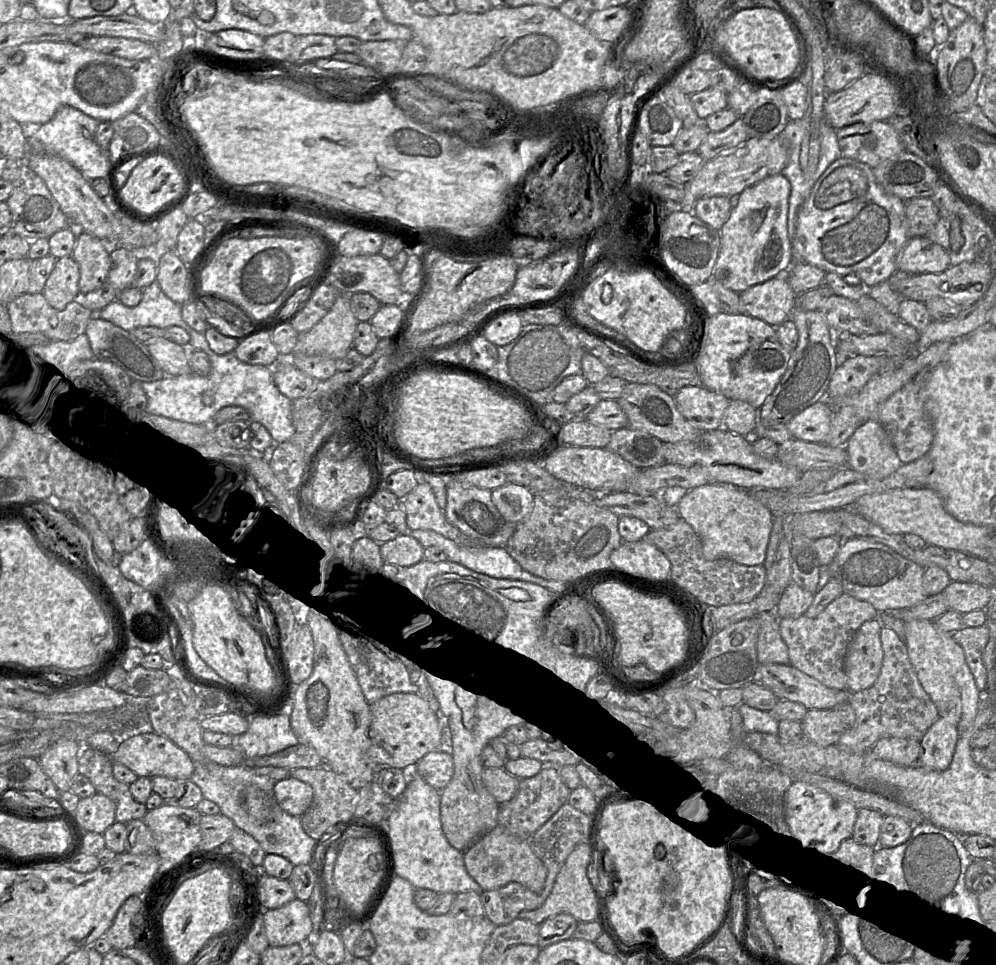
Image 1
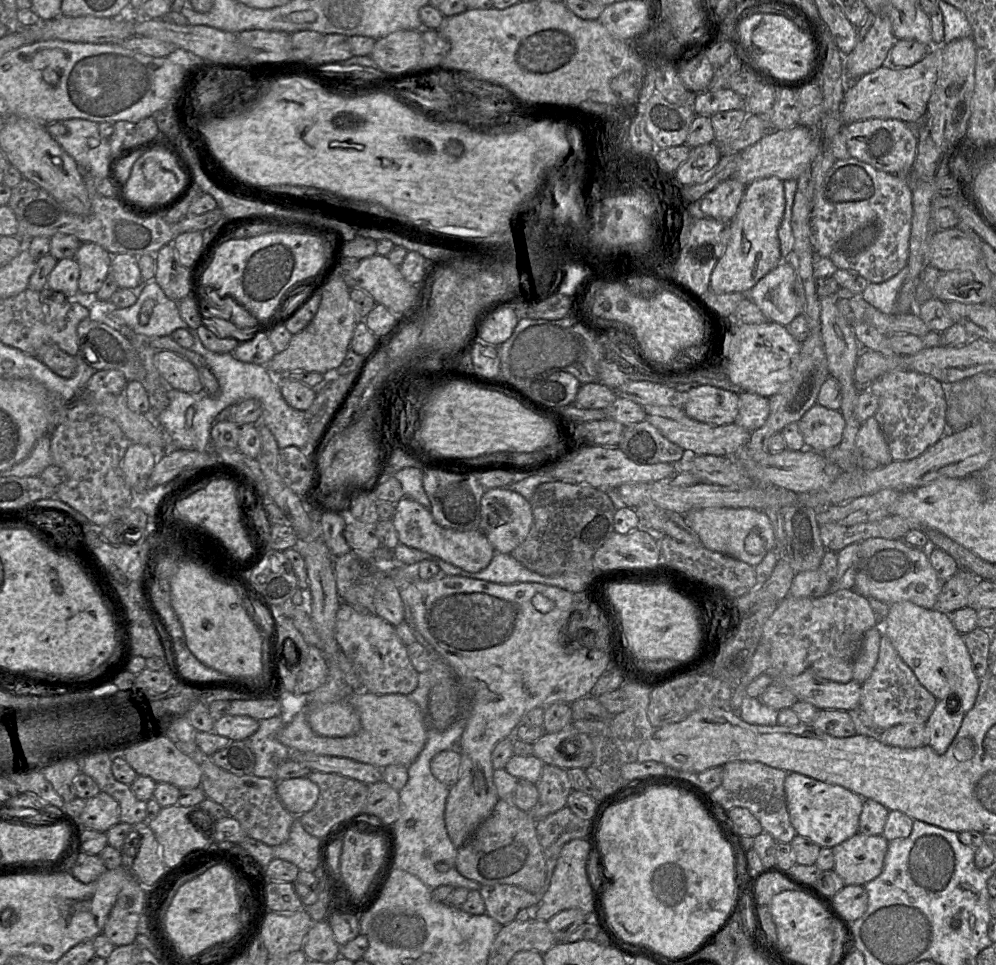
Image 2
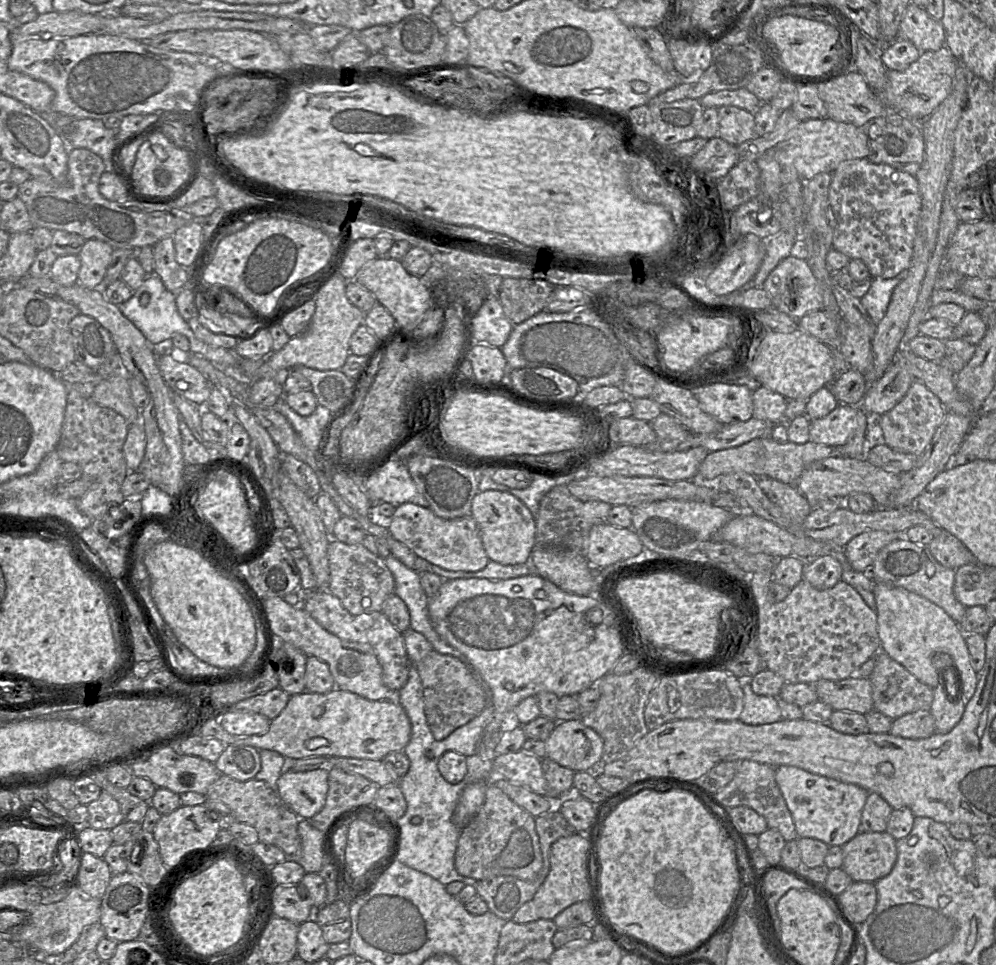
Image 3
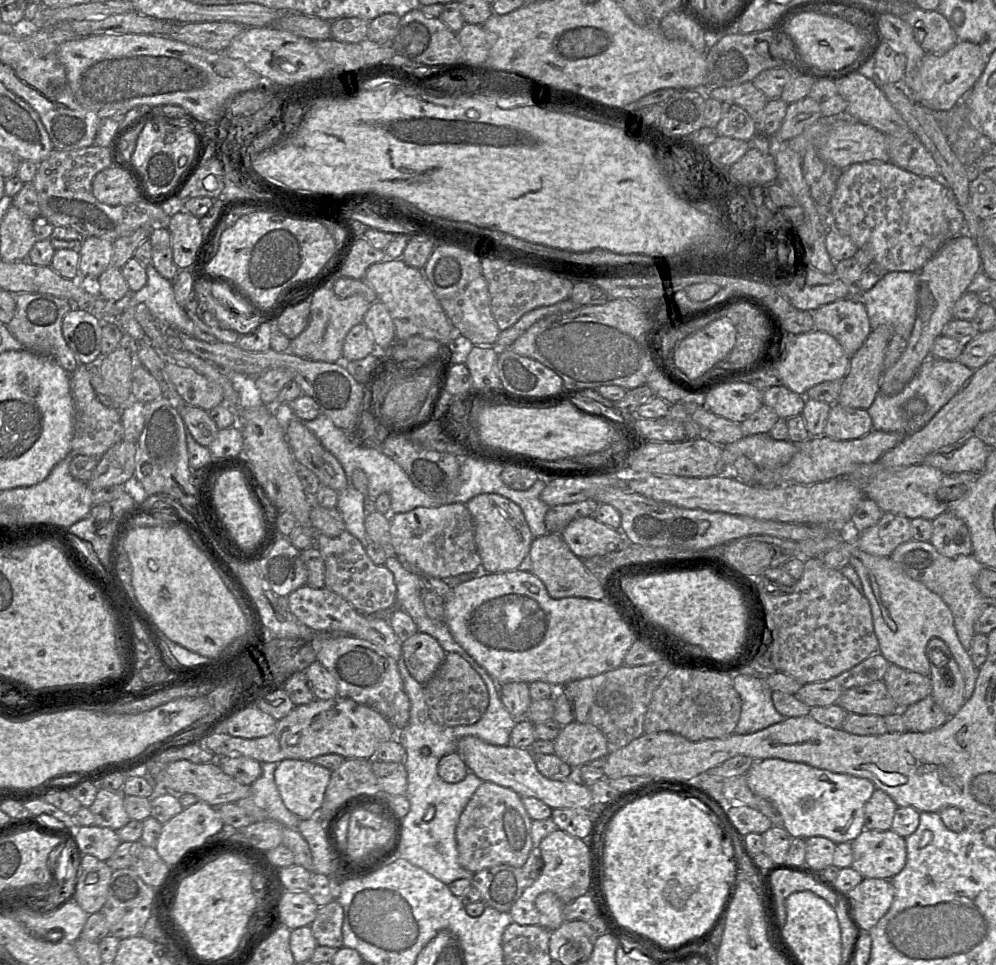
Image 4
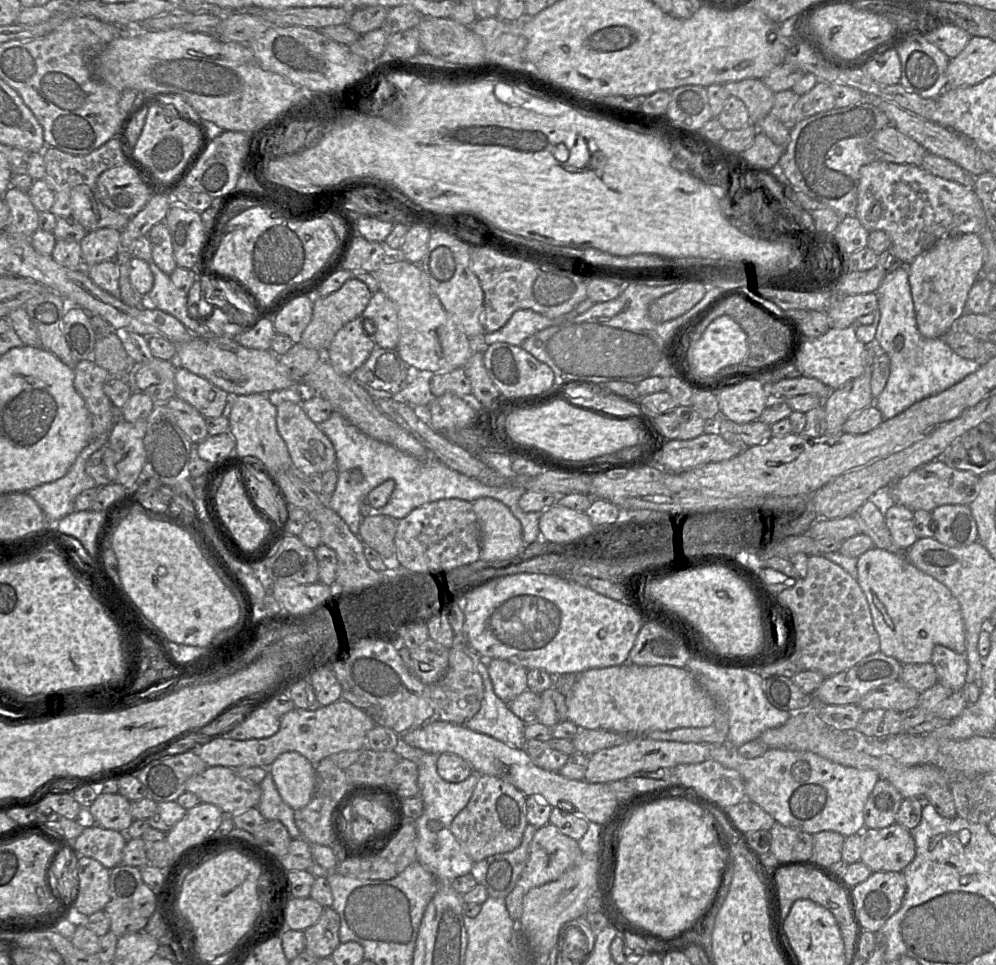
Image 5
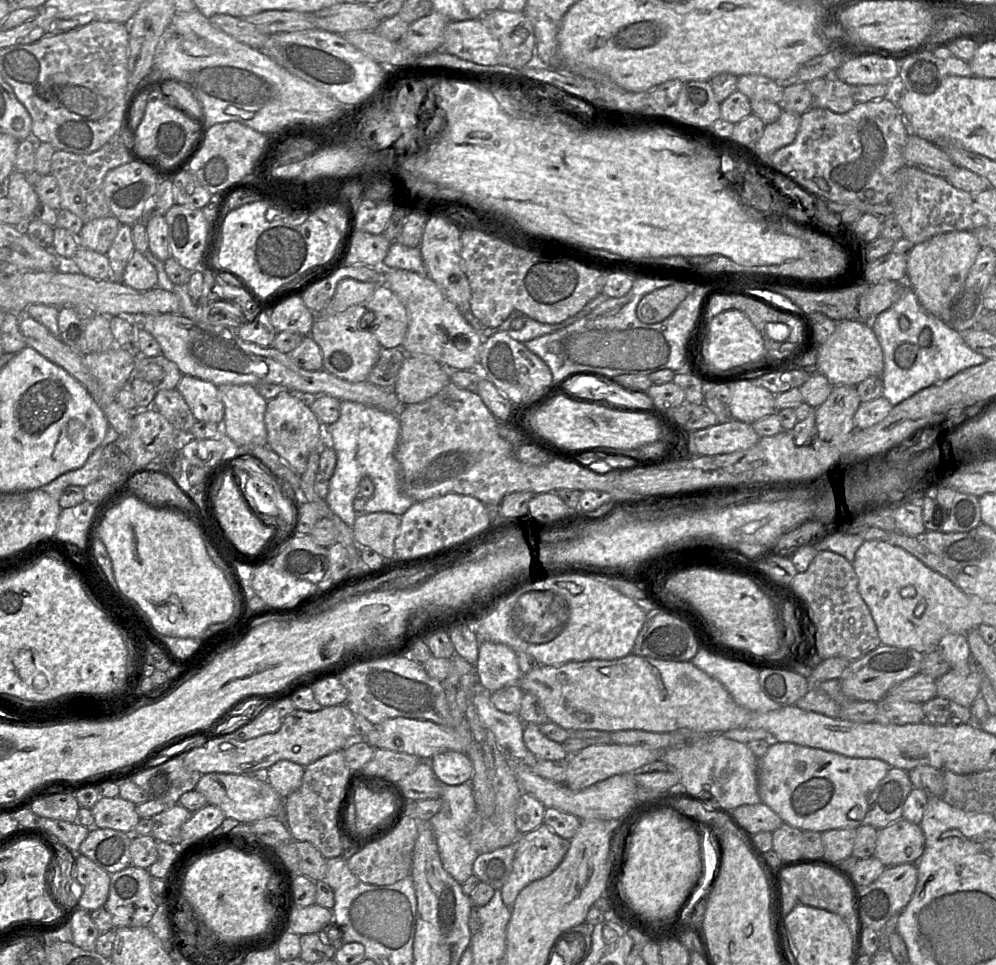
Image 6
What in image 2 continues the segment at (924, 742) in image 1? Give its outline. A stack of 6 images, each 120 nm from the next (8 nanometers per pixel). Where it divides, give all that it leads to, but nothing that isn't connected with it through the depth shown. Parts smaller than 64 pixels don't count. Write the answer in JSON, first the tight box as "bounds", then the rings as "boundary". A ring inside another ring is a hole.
{"bounds":[926,695,965,754],"boundary":[[[957,695],[938,700],[926,722],[928,745],[938,754],[944,754],[954,740],[965,713]],[[950,703],[955,703],[954,706]]]}

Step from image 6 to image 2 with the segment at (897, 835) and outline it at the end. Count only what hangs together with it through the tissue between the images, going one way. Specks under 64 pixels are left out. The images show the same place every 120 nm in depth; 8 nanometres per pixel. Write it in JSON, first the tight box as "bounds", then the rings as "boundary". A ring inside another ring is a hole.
{"bounds":[832,833,889,885],"boundary":[[[856,833],[832,848],[834,871],[845,885],[865,885],[879,876],[889,841],[881,834],[869,836]]]}

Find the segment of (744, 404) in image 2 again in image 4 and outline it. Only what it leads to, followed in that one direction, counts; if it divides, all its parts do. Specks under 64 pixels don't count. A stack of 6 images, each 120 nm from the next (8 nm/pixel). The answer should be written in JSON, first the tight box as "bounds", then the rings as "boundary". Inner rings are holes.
{"bounds":[762,385,805,419],"boundary":[[[784,385],[773,386],[762,391],[762,404],[771,407],[780,419],[802,413],[805,405],[805,395],[791,391]]]}

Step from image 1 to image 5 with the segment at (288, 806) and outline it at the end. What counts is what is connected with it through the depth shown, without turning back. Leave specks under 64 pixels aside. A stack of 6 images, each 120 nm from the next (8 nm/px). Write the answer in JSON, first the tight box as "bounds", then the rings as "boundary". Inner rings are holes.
{"bounds":[269,752,316,810],"boundary":[[[298,752],[280,754],[269,766],[274,784],[283,799],[293,810],[306,806],[316,786],[316,769]]]}

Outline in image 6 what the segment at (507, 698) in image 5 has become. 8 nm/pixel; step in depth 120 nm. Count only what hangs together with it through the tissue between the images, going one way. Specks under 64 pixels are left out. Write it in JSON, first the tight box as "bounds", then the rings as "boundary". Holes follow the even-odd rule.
{"bounds":[476,640,522,691],"boundary":[[[481,640],[476,662],[478,682],[488,691],[517,684],[522,677],[516,652],[508,645]]]}

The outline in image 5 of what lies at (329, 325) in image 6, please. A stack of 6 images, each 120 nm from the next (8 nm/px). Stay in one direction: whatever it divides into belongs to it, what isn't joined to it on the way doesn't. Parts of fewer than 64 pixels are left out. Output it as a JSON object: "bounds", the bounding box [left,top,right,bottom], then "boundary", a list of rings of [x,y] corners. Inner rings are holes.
{"bounds":[325,316,376,376],"boundary":[[[361,316],[346,323],[334,336],[325,351],[325,358],[340,373],[352,376],[369,357],[376,343],[363,330]]]}

